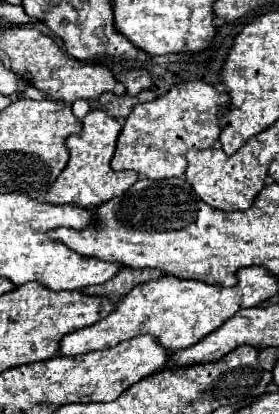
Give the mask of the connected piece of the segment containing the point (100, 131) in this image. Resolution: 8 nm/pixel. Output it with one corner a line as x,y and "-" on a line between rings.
102,109
90,111
82,119
82,131
76,135
70,135
66,139
66,147
70,151
70,161
46,193
46,201
52,205
76,205
76,207
96,207
112,197
122,195
136,179
138,175
132,171
112,171
110,169
110,159
116,149
116,139
122,129
122,125
108,115

